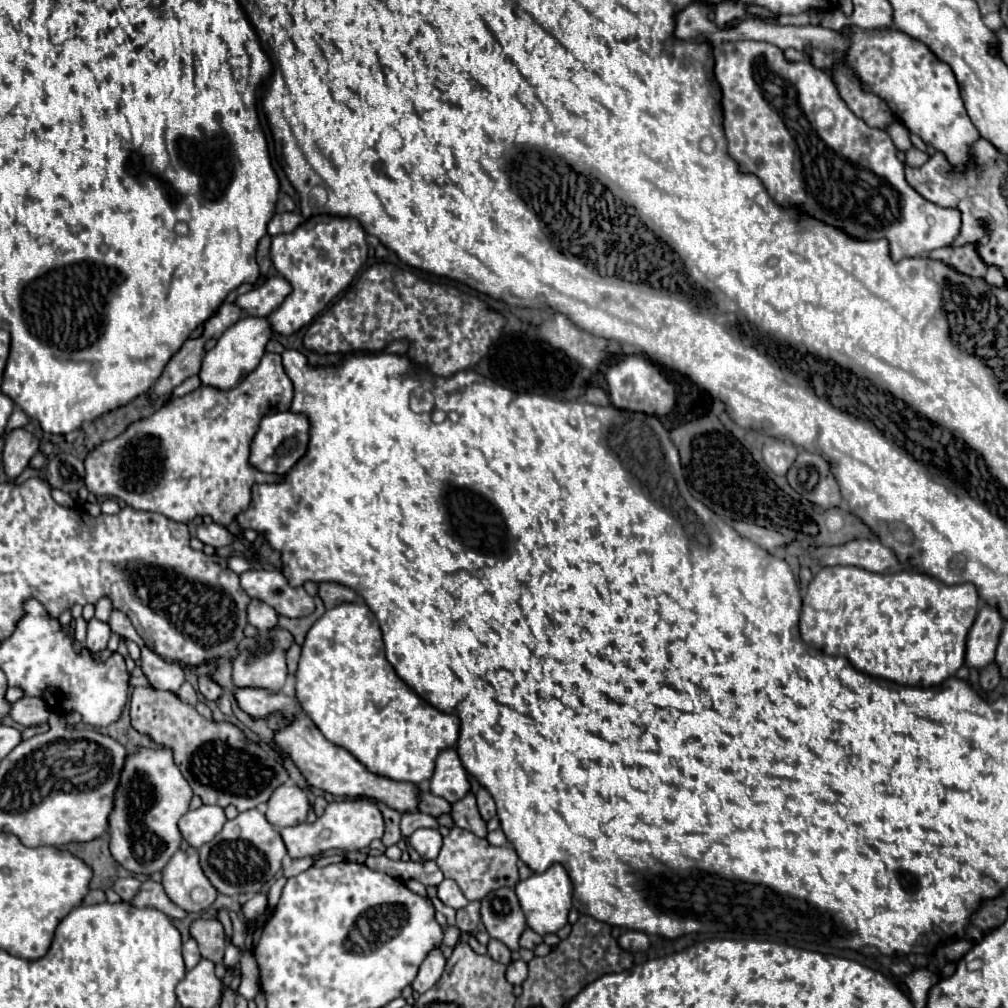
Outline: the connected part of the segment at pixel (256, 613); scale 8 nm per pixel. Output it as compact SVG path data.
M251 600L249 608L247 608L247 618L249 618L249 624L255 626L257 630L261 630L261 632L263 630L273 630L279 622L277 612L261 600Z

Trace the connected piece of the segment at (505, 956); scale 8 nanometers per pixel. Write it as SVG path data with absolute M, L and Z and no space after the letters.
M489 940L489 944L487 944L487 954L493 958L493 960L497 960L497 962L501 962L501 964L509 964L511 962L511 950L505 946L505 944L501 944L499 940Z

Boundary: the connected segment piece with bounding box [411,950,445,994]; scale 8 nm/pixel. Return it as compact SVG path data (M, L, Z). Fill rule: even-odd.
M433 950L433 952L425 958L425 962L421 964L419 974L417 974L417 978L413 980L413 984L411 984L413 990L415 990L417 994L425 994L429 988L433 988L433 986L439 982L443 970L445 970L445 958L443 958L441 950Z

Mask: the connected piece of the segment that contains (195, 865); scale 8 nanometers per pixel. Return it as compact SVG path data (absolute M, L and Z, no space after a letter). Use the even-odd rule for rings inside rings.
M193 848L175 852L175 856L163 868L161 884L167 896L187 912L201 912L209 908L219 894L213 884L209 884L209 878L201 872L197 850Z

